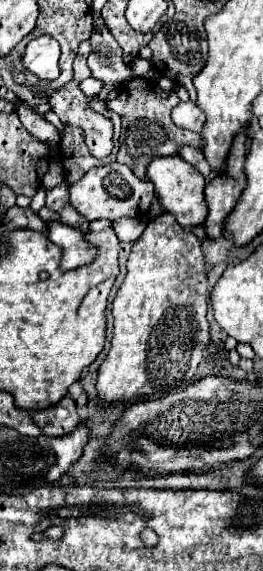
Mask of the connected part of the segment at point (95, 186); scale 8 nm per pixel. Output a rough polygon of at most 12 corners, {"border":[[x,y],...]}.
{"border":[[111,163],[71,185],[89,221],[145,217],[155,189]]}

